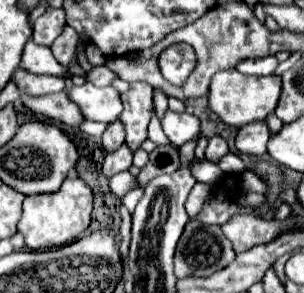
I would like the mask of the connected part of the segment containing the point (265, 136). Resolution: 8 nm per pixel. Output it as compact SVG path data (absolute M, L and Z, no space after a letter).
M260 121L260 123L252 123L252 125L244 125L240 131L238 131L238 137L236 137L236 147L246 153L246 155L264 155L266 153L266 145L268 145L268 139L270 139L270 129L266 125L266 121Z

